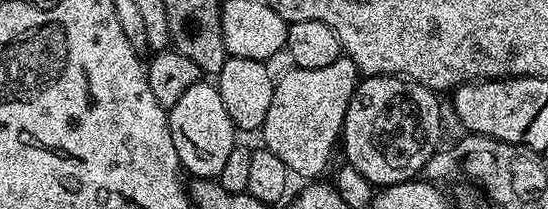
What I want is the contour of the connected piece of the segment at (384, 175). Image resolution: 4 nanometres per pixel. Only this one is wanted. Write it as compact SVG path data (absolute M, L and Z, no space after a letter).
M397 75L360 78L343 122L341 151L347 154L346 162L379 189L412 182L441 147L439 99L436 92Z

